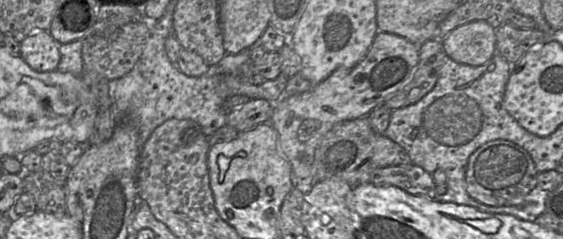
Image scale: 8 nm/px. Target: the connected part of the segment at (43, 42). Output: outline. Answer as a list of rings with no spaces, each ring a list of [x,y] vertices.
[[[37,30],[21,42],[21,57],[35,71],[54,71],[61,59],[60,45],[49,31]]]

